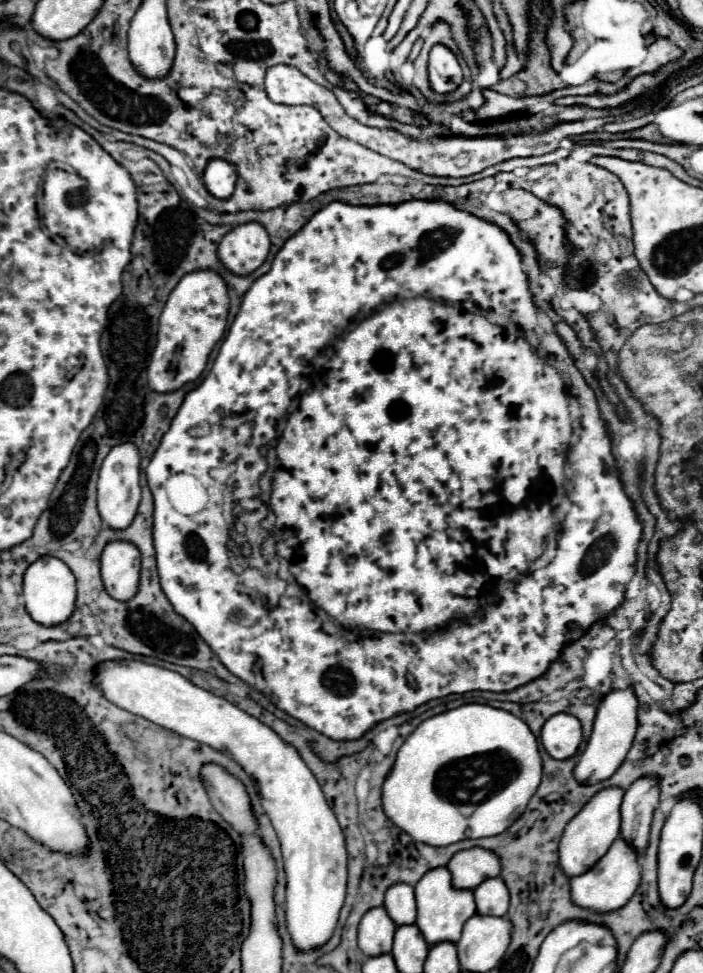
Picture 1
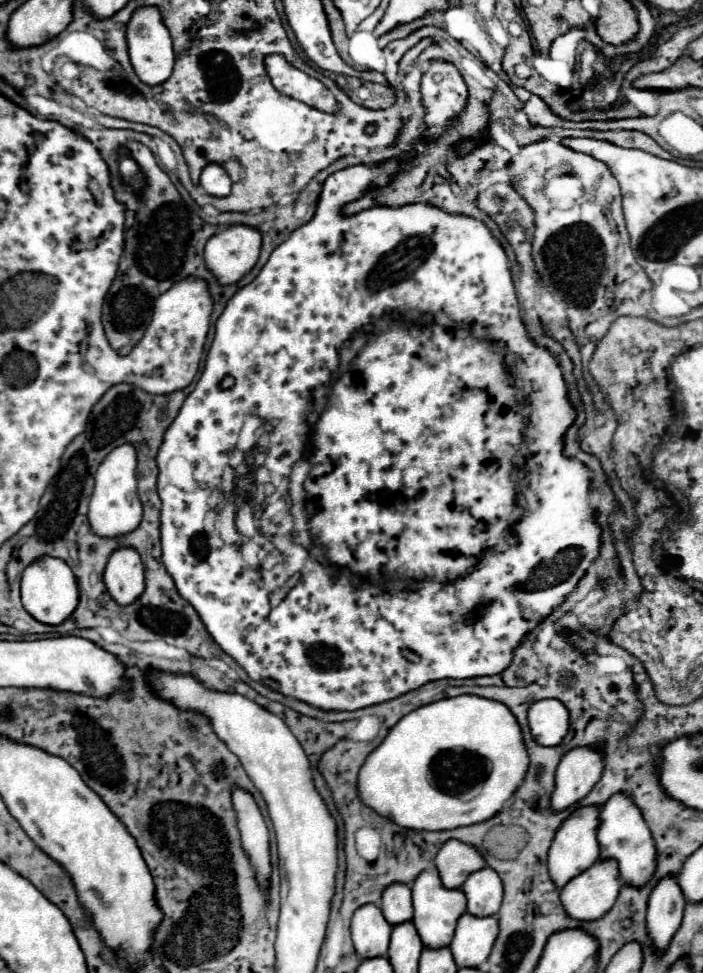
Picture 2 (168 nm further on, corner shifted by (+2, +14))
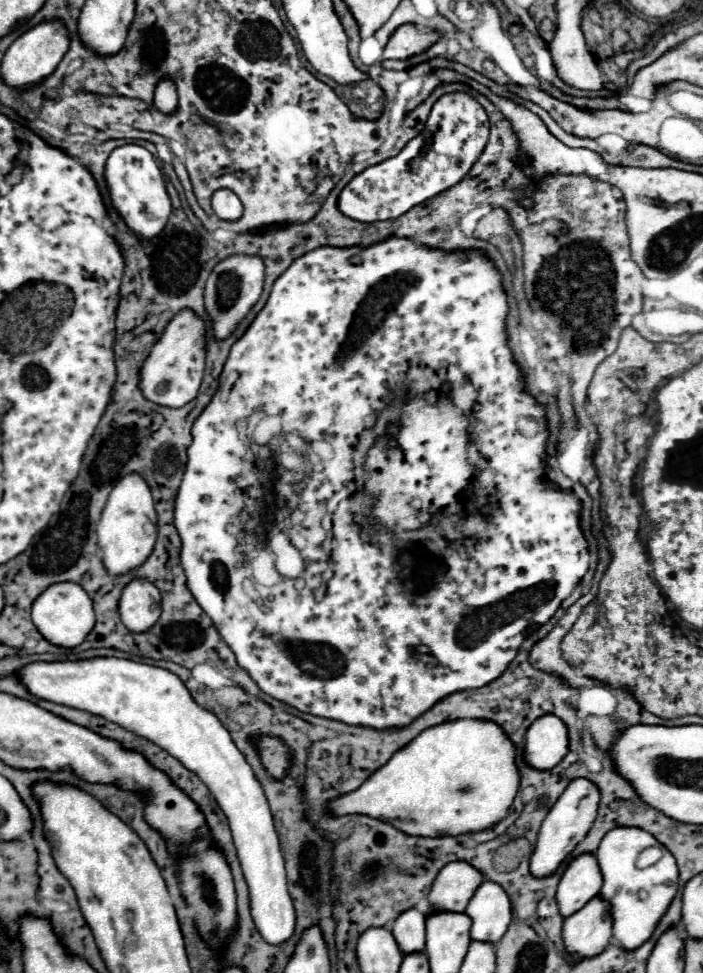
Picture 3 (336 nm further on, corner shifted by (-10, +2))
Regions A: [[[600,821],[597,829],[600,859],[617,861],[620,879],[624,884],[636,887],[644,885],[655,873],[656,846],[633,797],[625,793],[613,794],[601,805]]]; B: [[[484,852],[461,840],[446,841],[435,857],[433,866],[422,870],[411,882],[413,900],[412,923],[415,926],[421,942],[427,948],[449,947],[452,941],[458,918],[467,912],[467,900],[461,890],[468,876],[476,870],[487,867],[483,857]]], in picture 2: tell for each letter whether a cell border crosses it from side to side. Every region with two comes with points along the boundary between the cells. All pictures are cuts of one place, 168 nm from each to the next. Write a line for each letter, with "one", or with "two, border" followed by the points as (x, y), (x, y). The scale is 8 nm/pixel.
A: one
B: two, border (433, 866), (437, 869), (440, 880), (448, 888), (460, 888)

